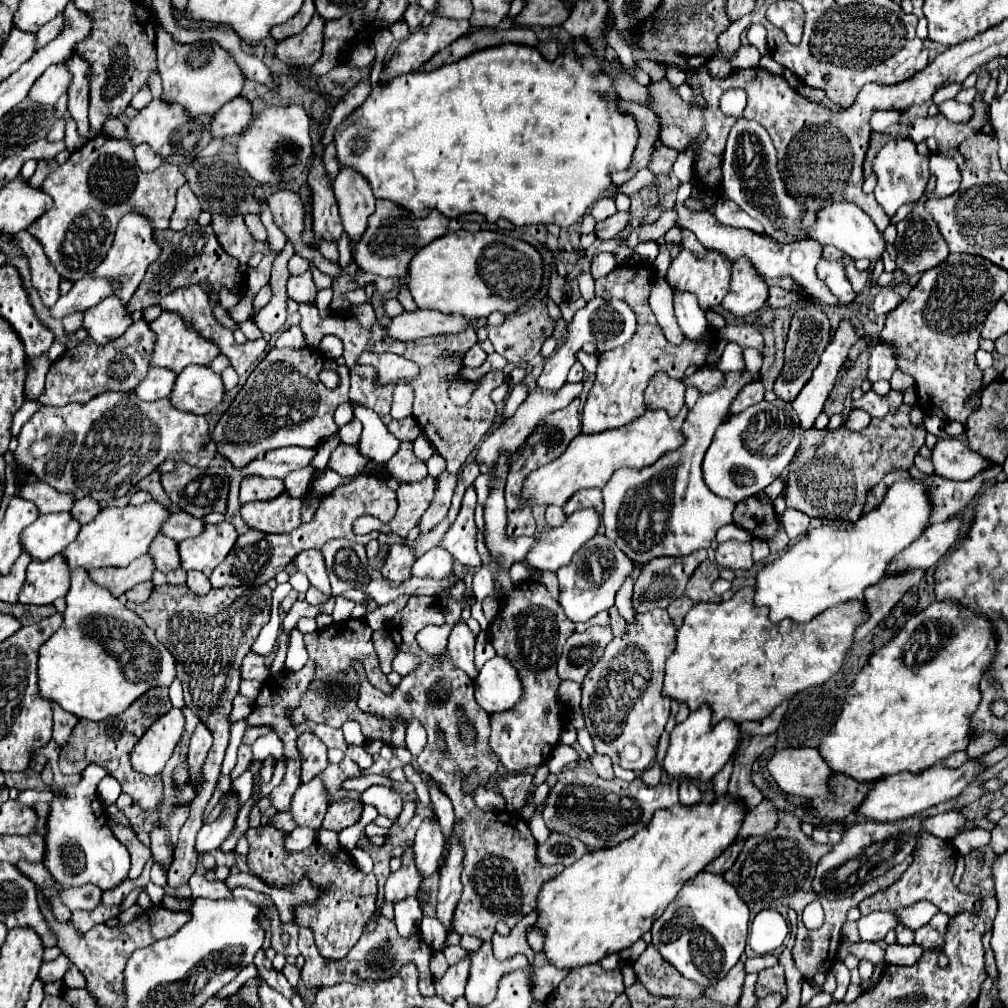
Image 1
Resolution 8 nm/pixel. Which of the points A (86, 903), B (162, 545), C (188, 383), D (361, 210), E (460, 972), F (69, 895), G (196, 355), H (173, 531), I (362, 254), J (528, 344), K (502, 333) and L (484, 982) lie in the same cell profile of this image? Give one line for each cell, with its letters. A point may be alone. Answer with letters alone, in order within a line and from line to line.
A F
B
C
D
E
G
H
I
J K
L

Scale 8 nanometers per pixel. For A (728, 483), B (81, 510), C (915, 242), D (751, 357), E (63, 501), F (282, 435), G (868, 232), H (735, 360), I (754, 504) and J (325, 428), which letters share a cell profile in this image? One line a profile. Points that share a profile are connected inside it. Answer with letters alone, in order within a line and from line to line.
A
B
C
D
E
F J
G
H
I

